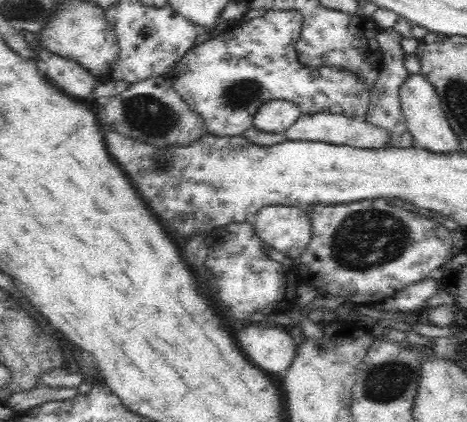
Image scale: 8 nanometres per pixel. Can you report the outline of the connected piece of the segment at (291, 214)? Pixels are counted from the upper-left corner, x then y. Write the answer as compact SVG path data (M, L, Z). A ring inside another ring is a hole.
M266 206L256 215L255 233L264 245L297 260L311 239L311 220L304 209Z

